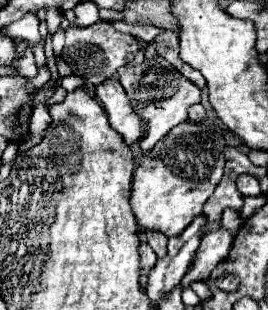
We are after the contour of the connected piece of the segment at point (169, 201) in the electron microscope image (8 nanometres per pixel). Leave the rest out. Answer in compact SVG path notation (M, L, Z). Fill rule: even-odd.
M185 121L181 125L177 125L171 133L167 133L167 137L163 137L137 165L135 173L133 173L133 183L131 183L131 211L135 215L135 221L139 225L141 231L161 231L167 237L175 237L179 235L187 223L199 215L203 211L205 201L211 197L215 185L219 183L221 175L223 175L223 165L225 165L225 149L227 141L223 139L223 135L215 129L215 125L211 125L211 121L207 123L193 123L193 121Z

